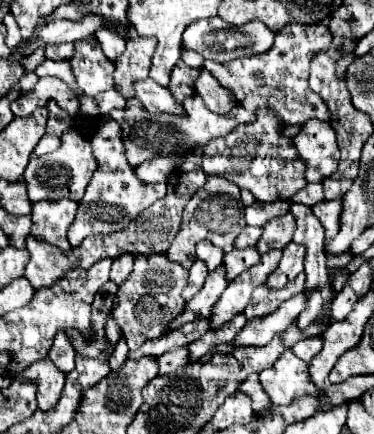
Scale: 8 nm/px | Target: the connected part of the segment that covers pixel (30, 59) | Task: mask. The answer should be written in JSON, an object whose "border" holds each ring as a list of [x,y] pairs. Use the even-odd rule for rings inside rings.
{"border":[[[40,47],[40,49],[36,49],[34,53],[24,55],[24,57],[22,57],[22,65],[24,65],[24,69],[30,73],[30,71],[36,71],[36,67],[38,67],[44,59],[46,59],[46,55],[44,55],[44,49]]]}

